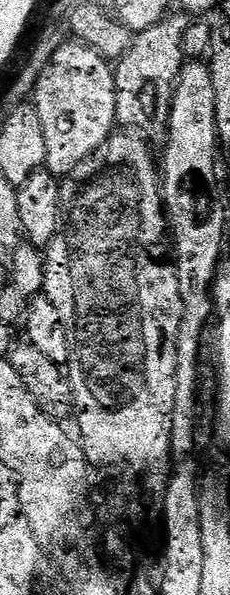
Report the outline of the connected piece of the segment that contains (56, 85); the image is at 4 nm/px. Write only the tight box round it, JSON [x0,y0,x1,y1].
[32,39,116,179]

